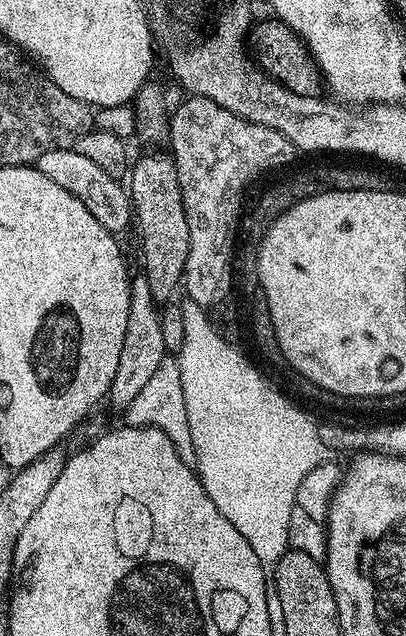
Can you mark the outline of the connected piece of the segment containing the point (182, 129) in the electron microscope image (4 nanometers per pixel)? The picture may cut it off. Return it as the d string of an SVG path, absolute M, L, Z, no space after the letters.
M189 96L174 112L172 109L167 148L178 170L183 209L190 230L183 292L185 290L188 299L209 310L220 305L224 301L221 299L229 296L233 287L227 274L229 246L239 236L239 221L243 216L241 199L245 196L245 188L247 192L261 176L260 172L281 168L298 159L299 153L287 137L279 134L279 130L245 120L231 110L223 110L223 106L211 102L211 98L202 96Z

